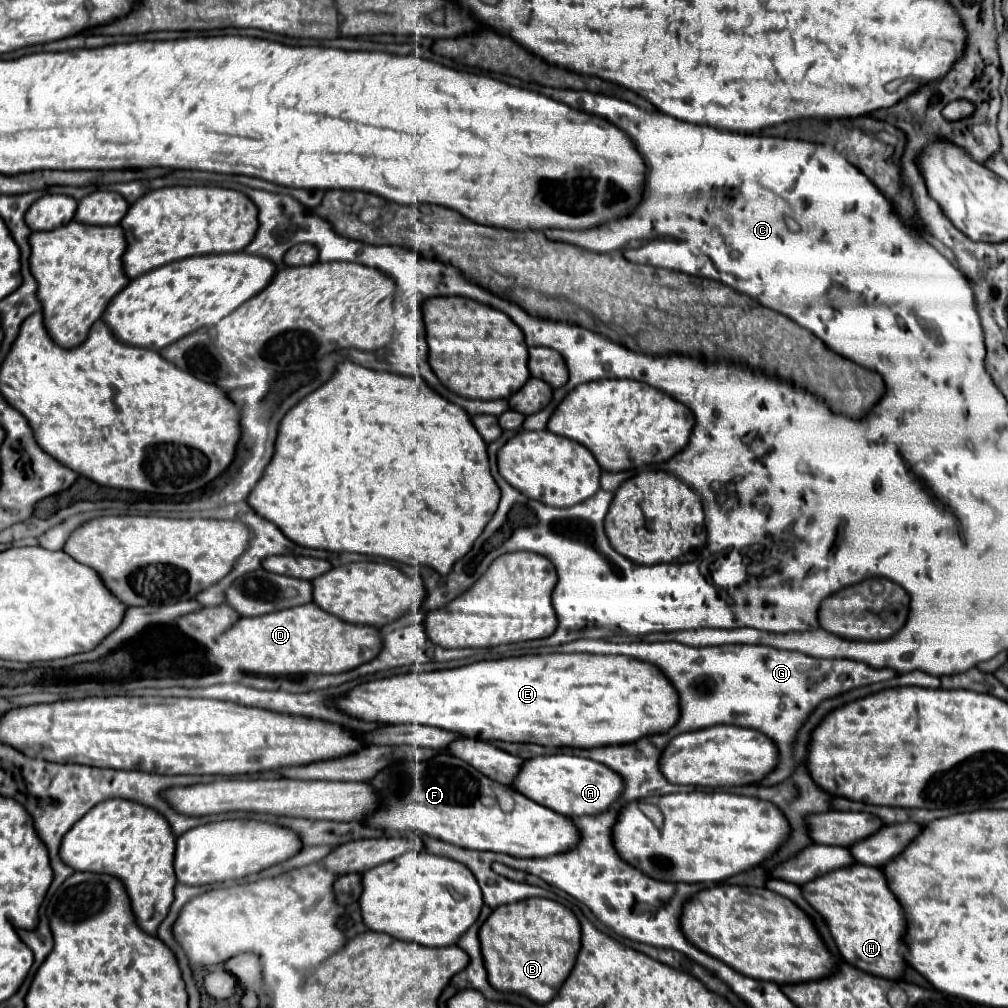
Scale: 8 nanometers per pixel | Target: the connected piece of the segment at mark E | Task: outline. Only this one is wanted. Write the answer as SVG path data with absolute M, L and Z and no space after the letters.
M538 654L504 660L474 662L454 670L424 674L400 674L356 686L350 694L336 698L336 708L368 722L384 724L426 724L458 732L474 740L502 740L540 744L550 748L600 748L632 744L644 736L666 734L680 718L680 700L676 688L650 662L630 656L598 654Z

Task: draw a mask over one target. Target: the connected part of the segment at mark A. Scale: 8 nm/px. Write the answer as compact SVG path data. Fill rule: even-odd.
M554 754L554 756L538 756L526 760L514 788L520 794L526 794L530 800L548 806L554 812L566 816L596 816L606 812L624 792L624 780L620 774L610 770L608 766L568 754Z

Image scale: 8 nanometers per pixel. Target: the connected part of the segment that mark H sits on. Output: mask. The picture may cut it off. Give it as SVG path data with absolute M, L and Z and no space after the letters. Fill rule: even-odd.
M854 864L836 872L824 874L802 886L806 900L824 916L842 958L874 976L888 980L902 980L908 962L902 956L906 914L902 904L888 888L882 868Z

